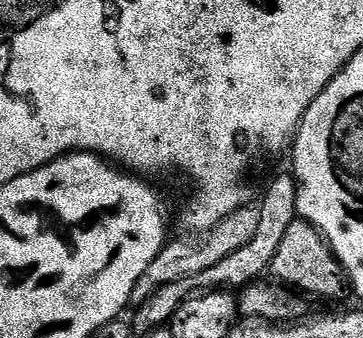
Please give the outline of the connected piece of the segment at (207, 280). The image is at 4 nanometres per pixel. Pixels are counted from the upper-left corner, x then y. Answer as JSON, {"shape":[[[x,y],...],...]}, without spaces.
{"shape":[[[288,172],[278,175],[265,188],[264,199],[259,199],[259,223],[258,228],[254,231],[254,237],[243,248],[238,248],[238,252],[230,252],[230,256],[226,256],[226,260],[214,264],[214,268],[210,268],[198,275],[194,279],[195,285],[200,285],[197,287],[201,291],[215,290],[217,288],[235,291],[237,288],[250,286],[254,282],[261,281],[269,273],[274,260],[274,252],[278,252],[284,233],[290,229],[290,224],[298,216],[296,213],[297,198],[295,177]]]}

